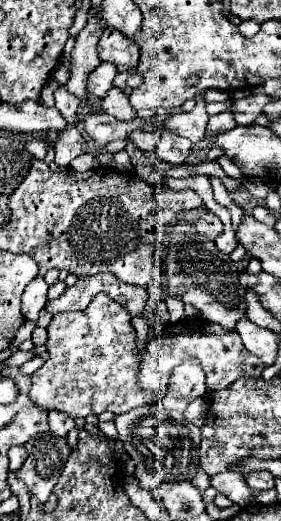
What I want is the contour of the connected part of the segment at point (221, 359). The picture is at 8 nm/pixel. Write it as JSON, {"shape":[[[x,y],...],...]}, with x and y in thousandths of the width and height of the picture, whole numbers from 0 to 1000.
{"shape":[[[712,607],[690,610],[655,610],[612,626],[598,626],[577,641],[562,641],[534,660],[527,660],[527,679],[498,699],[498,726],[491,737],[512,749],[541,749],[562,768],[591,760],[598,733],[612,710],[655,695],[662,687],[698,687],[733,718],[733,741],[740,749],[797,749],[847,726],[925,726],[932,718],[932,695],[925,687],[897,683],[847,641],[797,633],[790,626],[769,626],[762,618],[740,618]]]}

